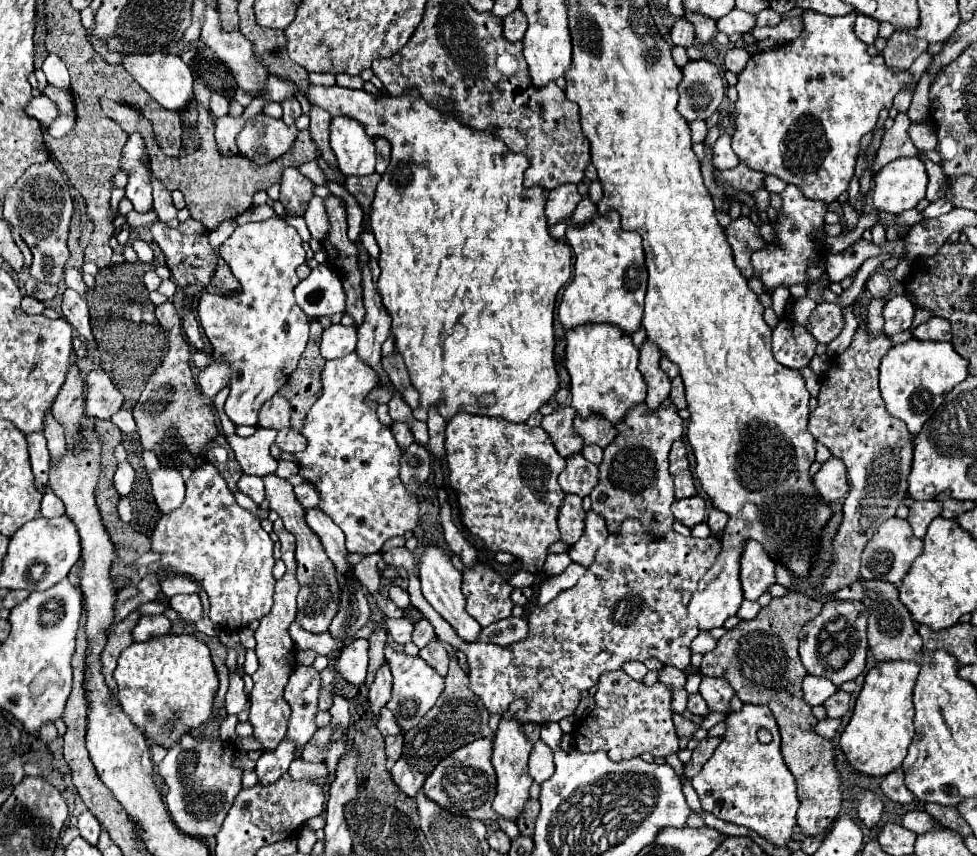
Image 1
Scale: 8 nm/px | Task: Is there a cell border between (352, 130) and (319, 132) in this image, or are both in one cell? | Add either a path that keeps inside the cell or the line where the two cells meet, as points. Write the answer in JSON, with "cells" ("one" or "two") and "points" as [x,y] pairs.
{"cells":"two","points":[[332,117],[330,128],[330,144],[331,149],[335,152],[335,157],[338,163],[339,171]]}

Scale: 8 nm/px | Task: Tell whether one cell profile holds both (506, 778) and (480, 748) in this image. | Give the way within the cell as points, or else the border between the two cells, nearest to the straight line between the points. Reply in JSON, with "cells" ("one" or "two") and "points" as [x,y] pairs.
{"cells":"two","points":[[493,738],[491,763],[496,773],[497,784],[492,810],[500,818],[516,822]]}

